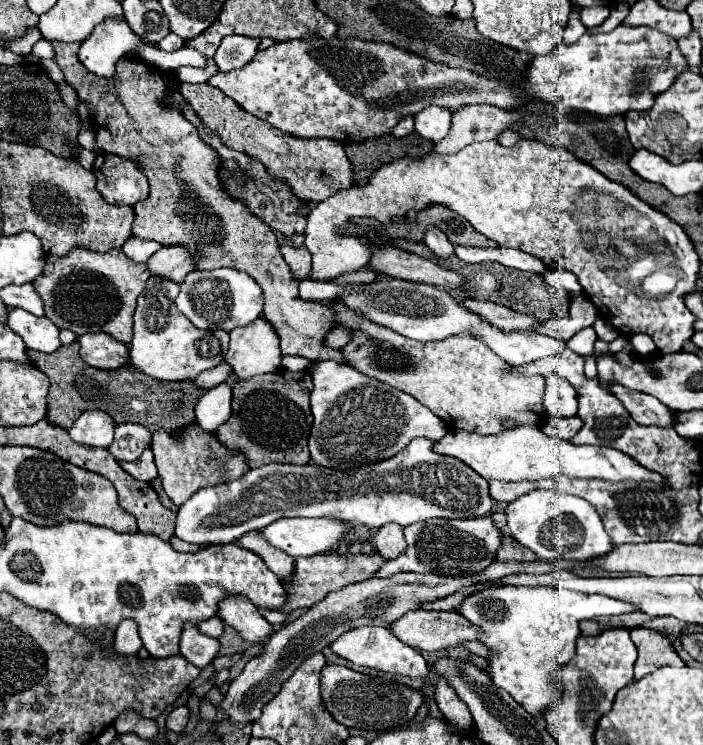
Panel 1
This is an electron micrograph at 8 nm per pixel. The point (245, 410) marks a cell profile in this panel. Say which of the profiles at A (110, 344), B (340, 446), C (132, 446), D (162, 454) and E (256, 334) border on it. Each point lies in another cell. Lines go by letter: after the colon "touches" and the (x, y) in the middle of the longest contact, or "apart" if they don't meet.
A: apart
B: touches (311, 414)
C: apart
D: touches (233, 450)
E: touches (255, 375)

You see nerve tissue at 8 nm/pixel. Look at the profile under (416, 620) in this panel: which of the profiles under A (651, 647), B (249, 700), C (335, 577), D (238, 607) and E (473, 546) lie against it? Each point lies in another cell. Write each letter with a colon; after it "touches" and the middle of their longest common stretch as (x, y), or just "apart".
A: apart
B: touches (402, 615)
C: apart
D: apart
E: apart

